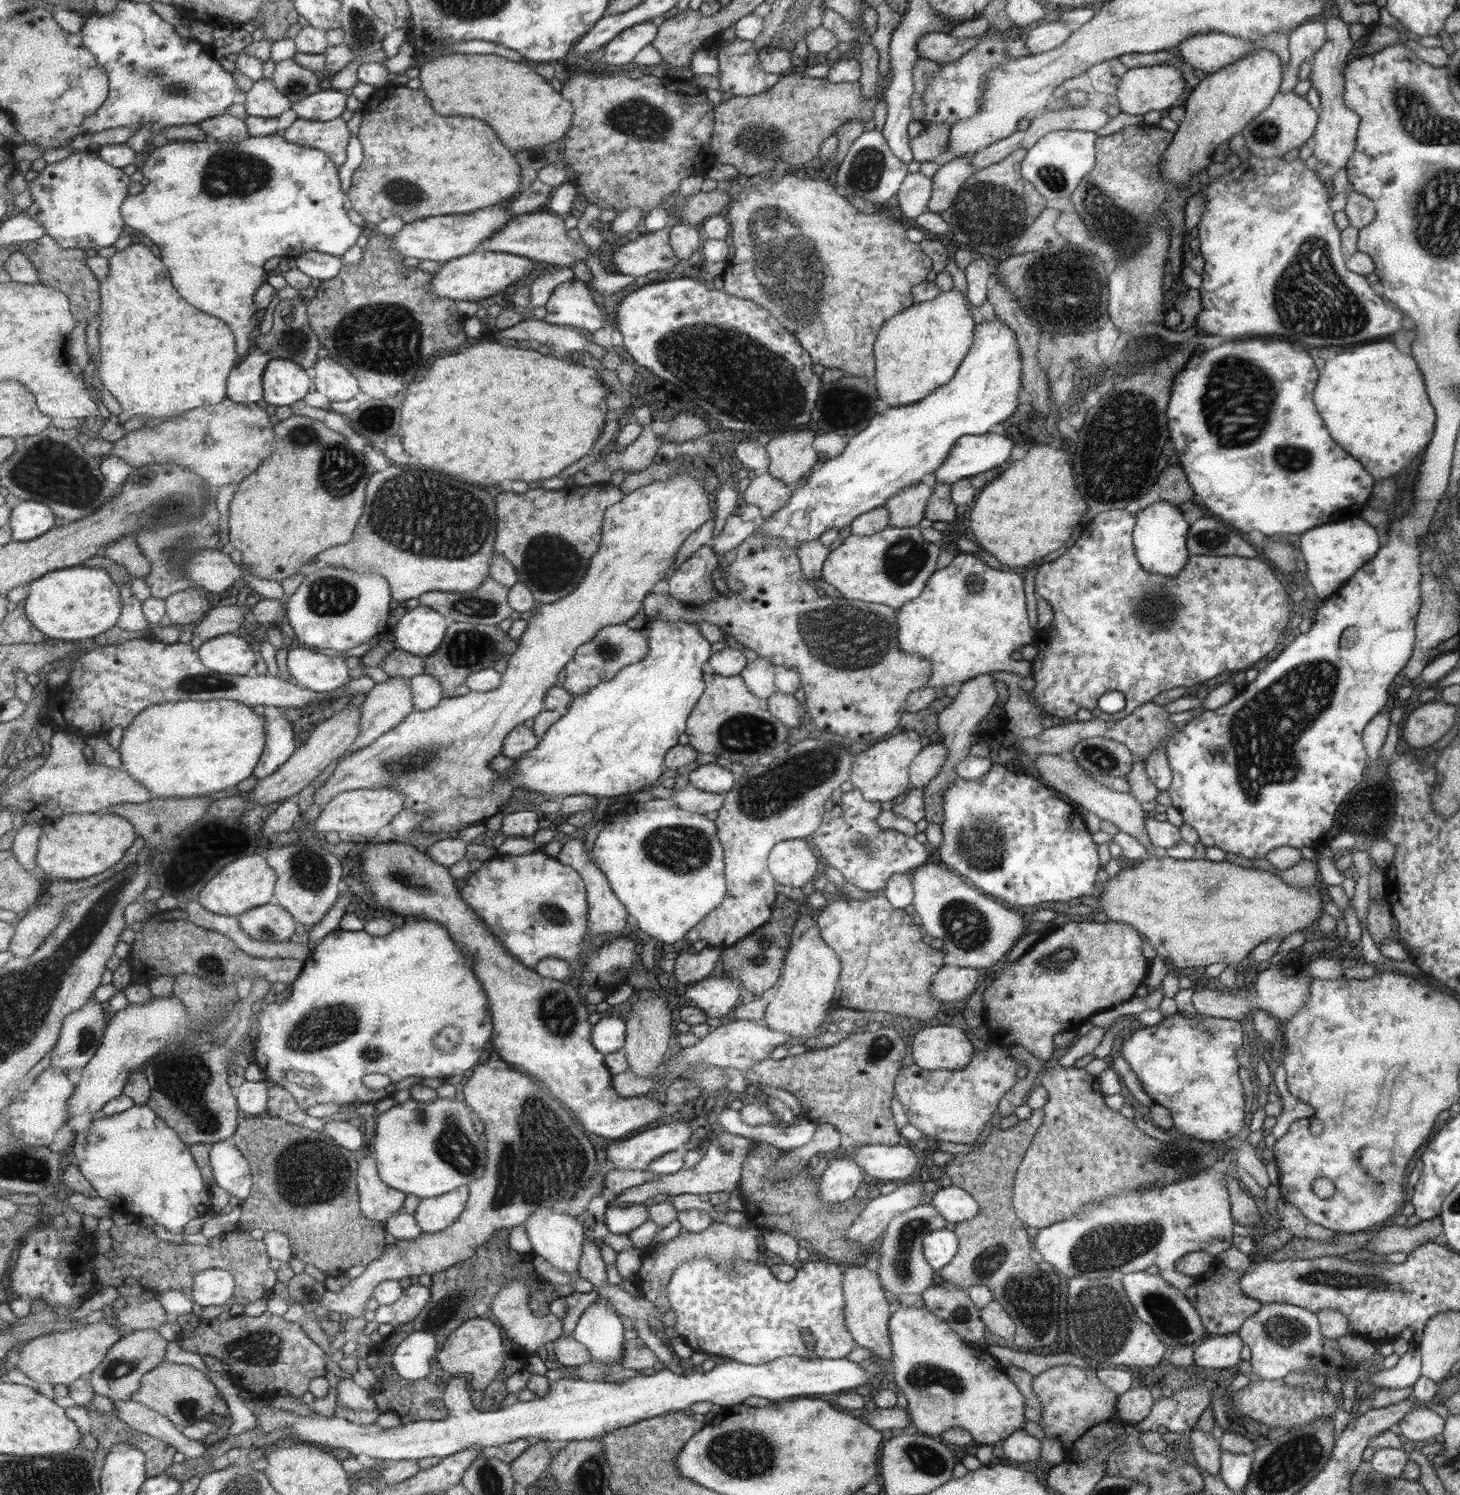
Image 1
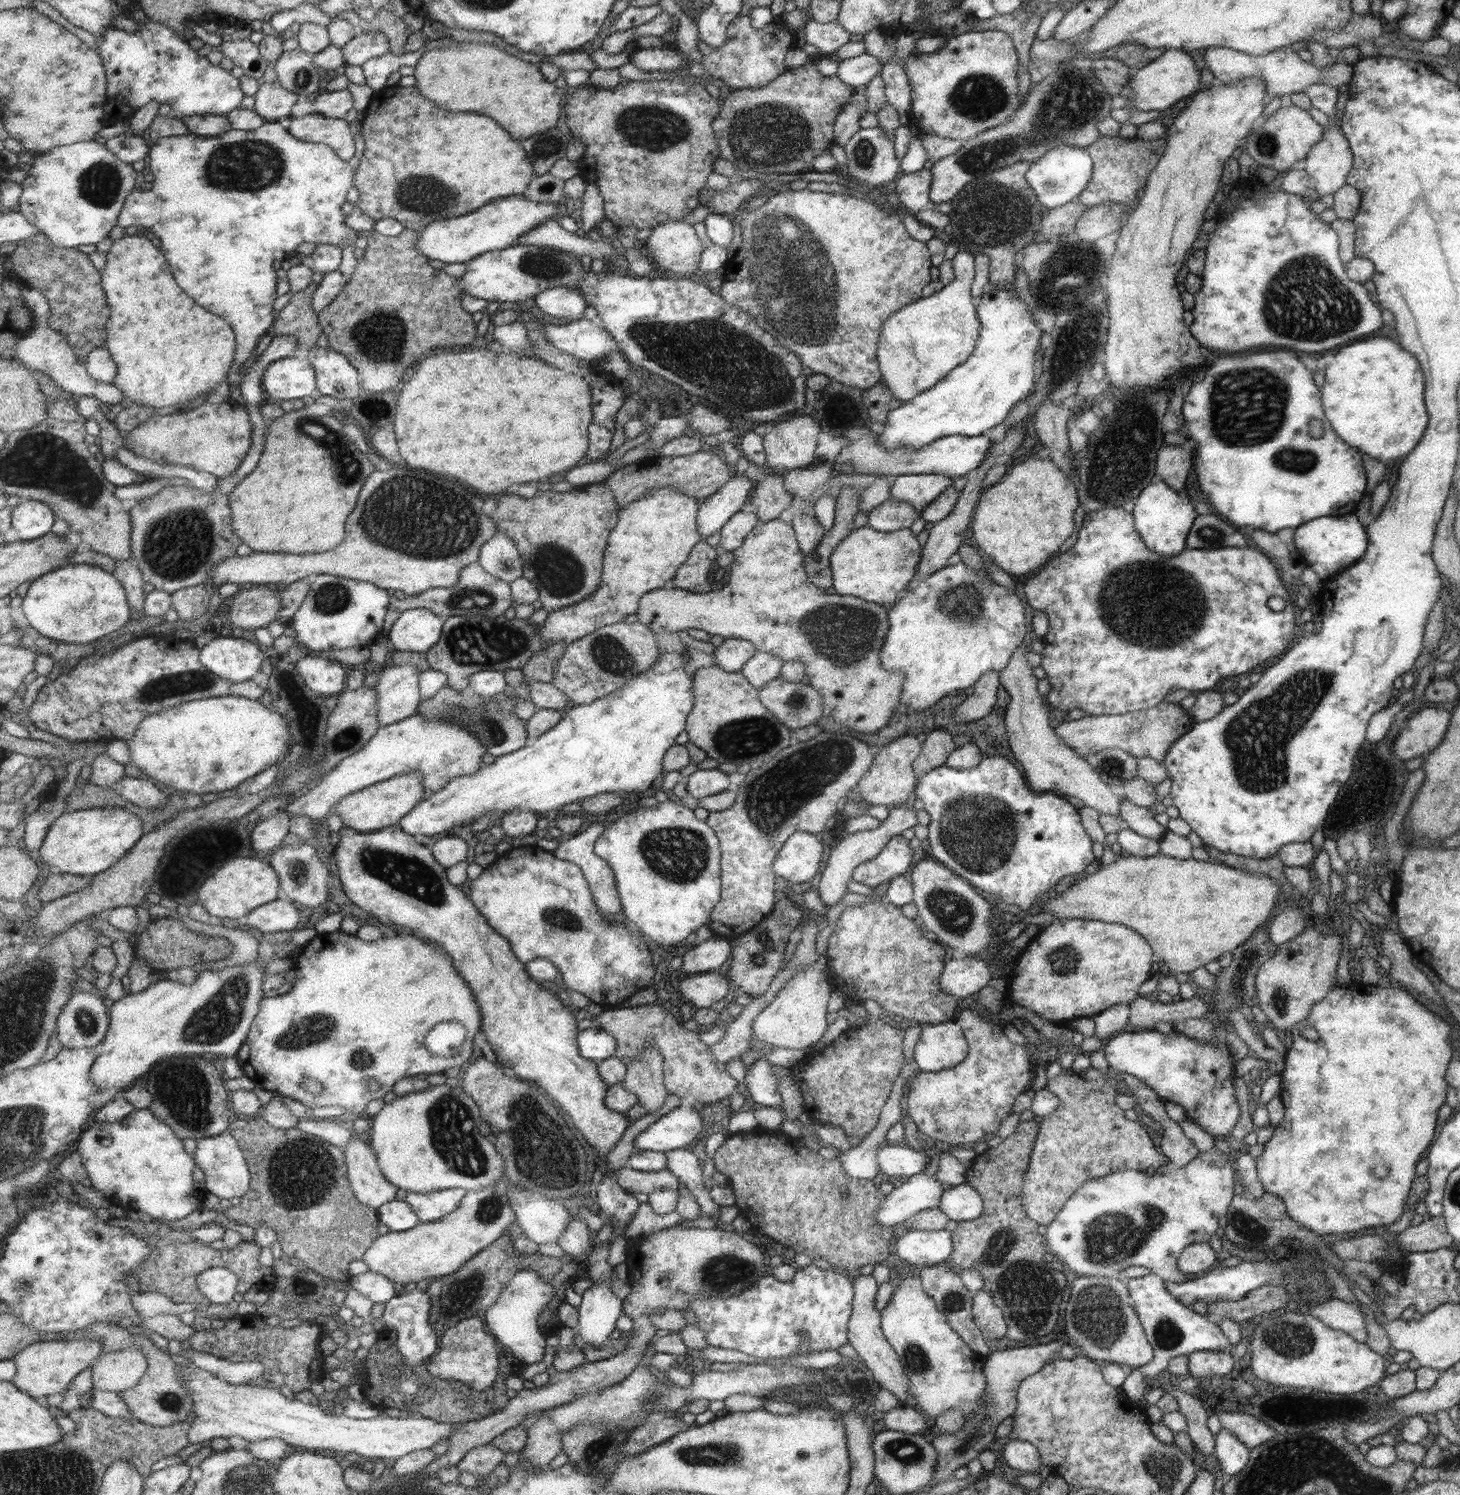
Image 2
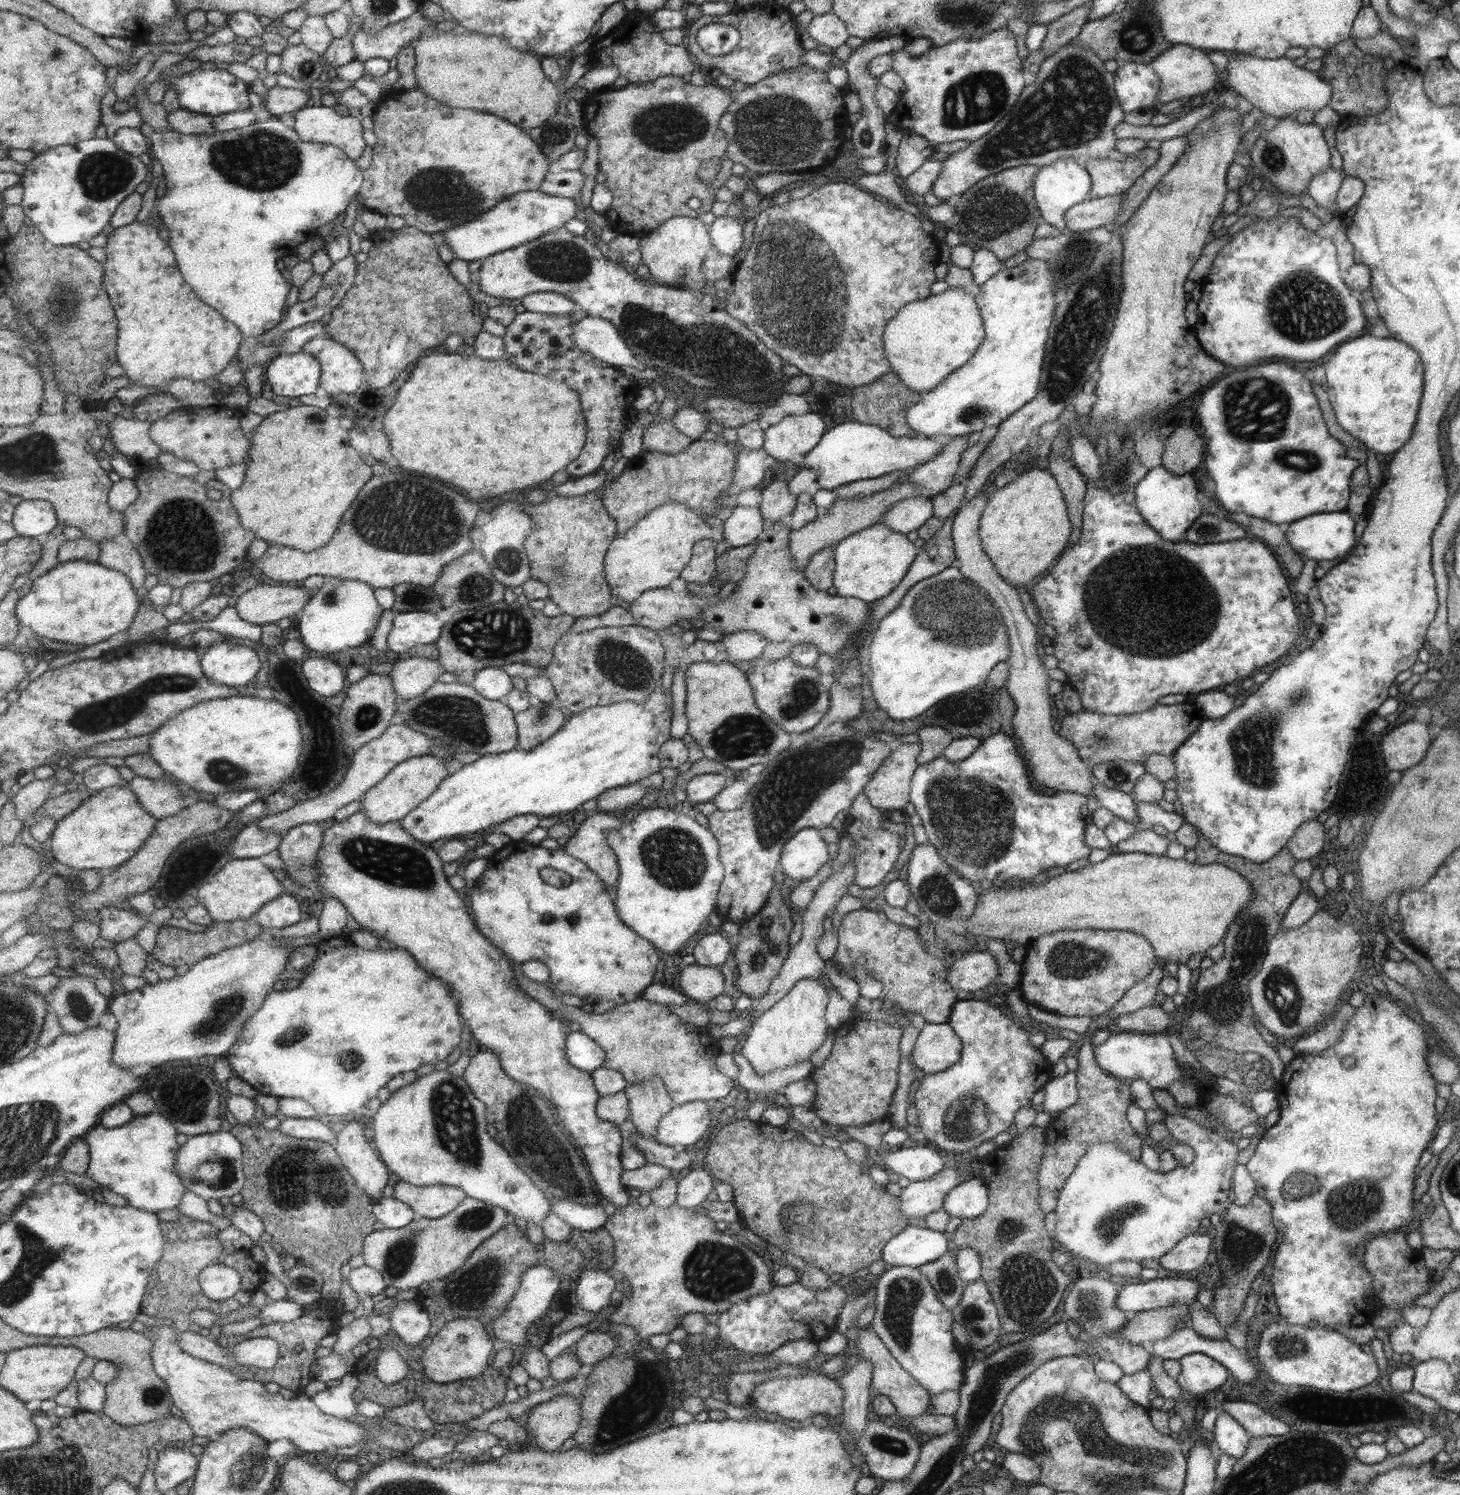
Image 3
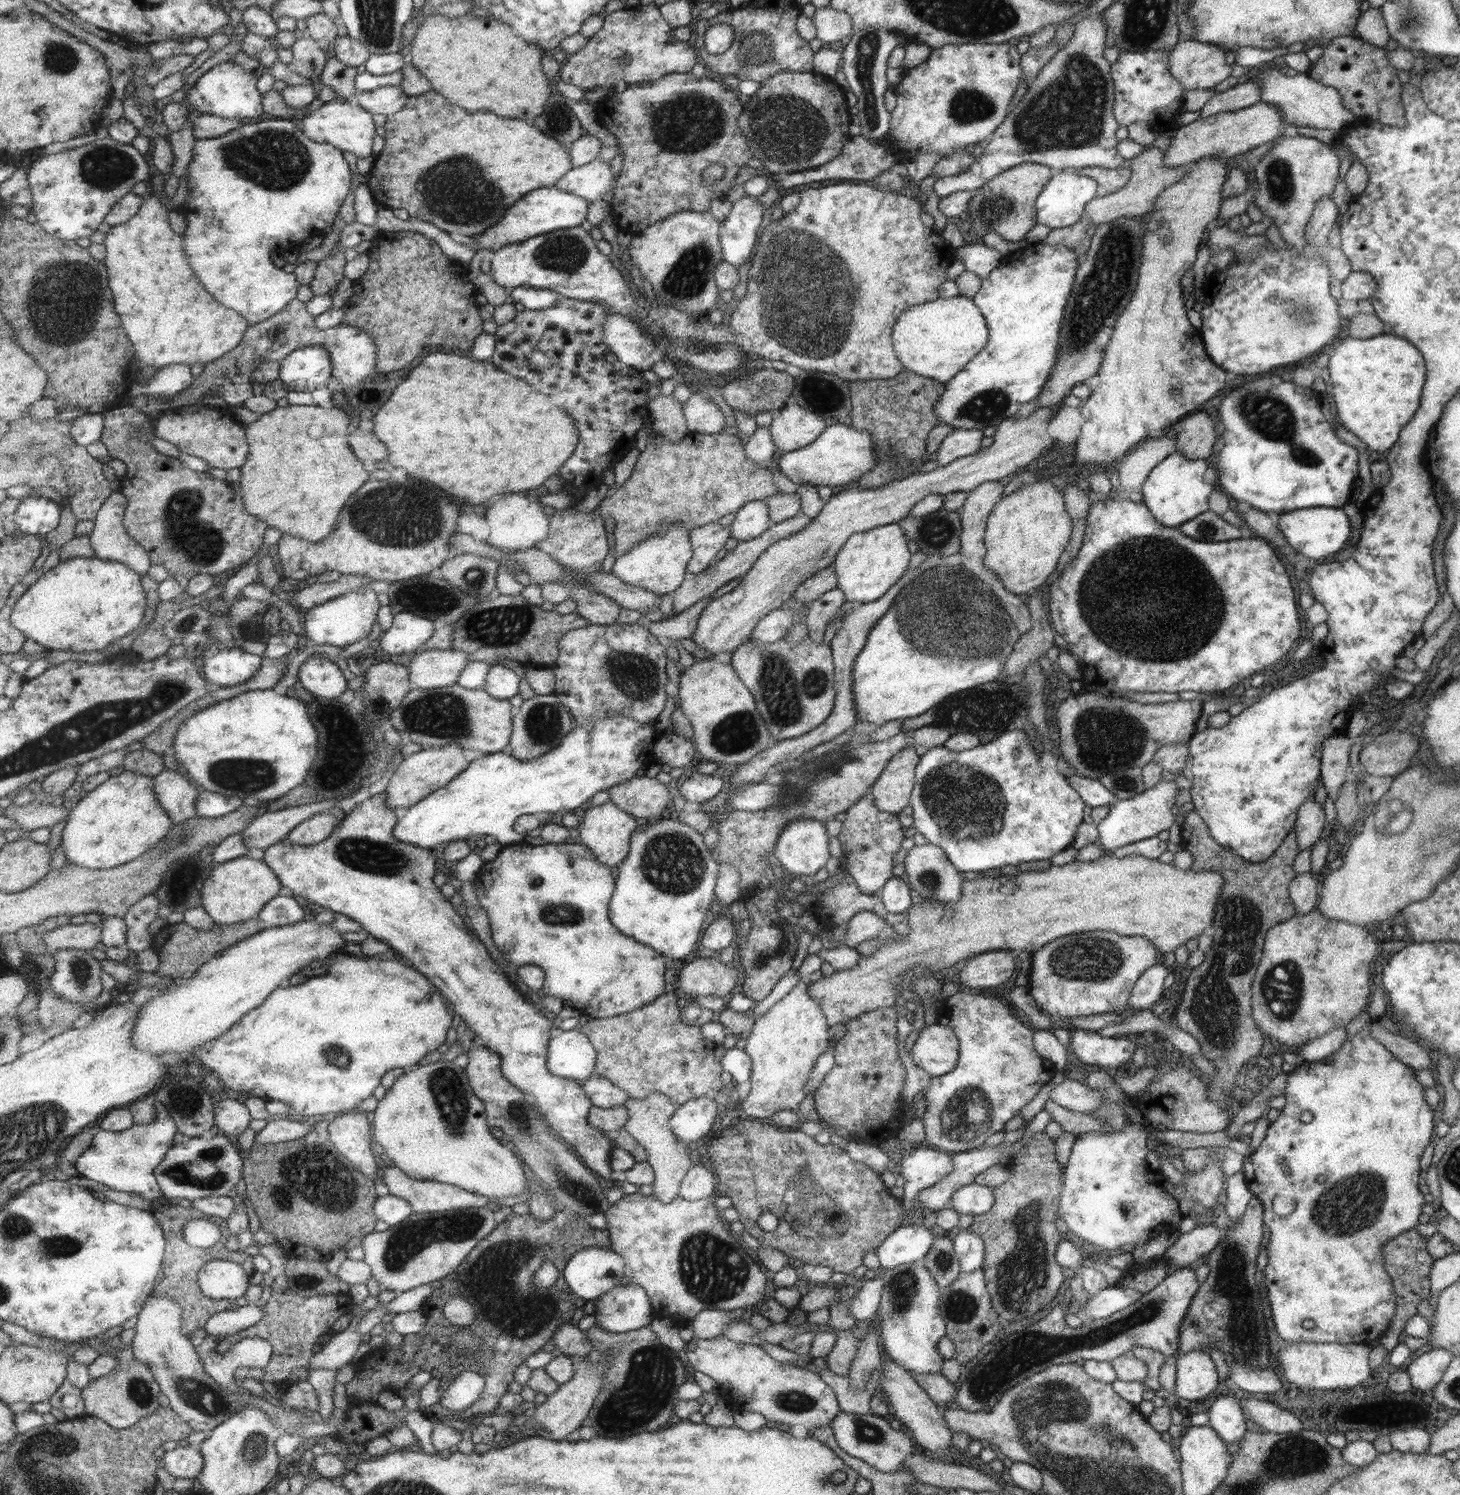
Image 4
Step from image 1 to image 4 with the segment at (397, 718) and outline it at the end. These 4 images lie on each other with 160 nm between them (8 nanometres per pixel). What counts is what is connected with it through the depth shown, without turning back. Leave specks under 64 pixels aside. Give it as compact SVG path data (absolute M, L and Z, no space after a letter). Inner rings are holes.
M457 649L420 651L409 662L415 688L443 688L459 683L468 668L470 654Z

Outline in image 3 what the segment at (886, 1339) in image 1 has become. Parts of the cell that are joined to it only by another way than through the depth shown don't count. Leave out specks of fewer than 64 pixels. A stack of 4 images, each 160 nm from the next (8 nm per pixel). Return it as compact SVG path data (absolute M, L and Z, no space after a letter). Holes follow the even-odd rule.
M869 1326L859 1328L859 1337L857 1337L852 1344L857 1348L859 1356L872 1364L871 1388L877 1390L877 1394L886 1396L889 1402L895 1407L895 1414L899 1416L915 1418L920 1414L925 1414L929 1404L929 1393L926 1391L926 1388L923 1388L922 1385L890 1355L889 1349L882 1343L882 1340L879 1340L879 1337L872 1330L865 1331L865 1329L868 1328Z

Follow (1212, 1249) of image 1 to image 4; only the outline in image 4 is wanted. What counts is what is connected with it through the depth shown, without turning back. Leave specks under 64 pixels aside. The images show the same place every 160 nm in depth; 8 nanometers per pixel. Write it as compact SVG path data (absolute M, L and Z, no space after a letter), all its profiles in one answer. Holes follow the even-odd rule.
M1133 1123L1111 1133L1088 1131L1074 1138L1069 1160L1064 1166L1066 1184L1060 1195L1059 1218L1065 1222L1069 1231L1080 1239L1080 1242L1099 1247L1102 1256L1120 1252L1122 1246L1127 1246L1131 1242L1135 1244L1134 1248L1137 1248L1161 1232L1169 1234L1177 1231L1179 1221L1192 1211L1189 1200L1211 1208L1223 1188L1224 1176L1218 1167L1219 1161L1213 1157L1198 1172L1183 1174L1186 1179L1185 1186L1167 1186L1167 1192L1165 1192L1161 1174L1155 1174L1147 1168L1145 1157L1149 1146L1145 1129Z

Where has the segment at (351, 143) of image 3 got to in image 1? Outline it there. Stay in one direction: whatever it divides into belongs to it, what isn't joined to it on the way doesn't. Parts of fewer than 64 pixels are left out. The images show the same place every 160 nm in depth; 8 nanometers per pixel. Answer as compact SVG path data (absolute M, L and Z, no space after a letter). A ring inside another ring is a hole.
M297 118L284 137L295 144L323 149L339 166L347 162L351 132L343 118L326 122Z

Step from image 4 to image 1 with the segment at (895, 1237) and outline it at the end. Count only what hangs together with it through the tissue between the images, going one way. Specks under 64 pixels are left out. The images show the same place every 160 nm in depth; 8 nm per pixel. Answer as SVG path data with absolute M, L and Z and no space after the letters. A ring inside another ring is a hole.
M944 1228L933 1230L921 1239L921 1250L929 1268L937 1272L954 1258L958 1250L958 1237Z

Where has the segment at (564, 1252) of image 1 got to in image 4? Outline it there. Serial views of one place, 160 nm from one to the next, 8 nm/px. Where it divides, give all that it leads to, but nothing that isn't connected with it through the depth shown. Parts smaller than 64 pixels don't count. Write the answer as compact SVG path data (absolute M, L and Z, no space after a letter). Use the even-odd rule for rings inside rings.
M442 1059L434 1064L419 1066L412 1072L403 1074L403 1076L395 1082L395 1086L387 1090L386 1095L379 1101L374 1111L374 1140L380 1145L380 1151L384 1152L386 1156L394 1162L397 1168L401 1168L414 1179L434 1180L457 1185L465 1190L488 1196L488 1198L505 1198L506 1196L517 1196L517 1194L524 1196L525 1192L534 1186L525 1178L523 1162L515 1152L511 1152L510 1145L506 1146L502 1139L495 1138L495 1136L491 1134L490 1124L488 1123L488 1117L485 1118L485 1112L486 1104L474 1093L474 1089L471 1087L469 1076L466 1072L466 1067L461 1068L461 1066L457 1066L455 1062L446 1062Z

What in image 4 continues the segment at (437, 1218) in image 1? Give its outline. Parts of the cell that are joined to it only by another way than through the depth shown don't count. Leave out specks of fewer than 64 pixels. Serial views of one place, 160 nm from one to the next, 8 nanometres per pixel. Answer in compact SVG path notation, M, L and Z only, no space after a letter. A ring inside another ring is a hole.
M391 1166L382 1173L384 1184L389 1192L396 1197L408 1200L415 1213L445 1212L459 1208L483 1208L491 1207L488 1196L465 1190L464 1188L449 1183L434 1180L417 1180L410 1177L405 1171L397 1166Z

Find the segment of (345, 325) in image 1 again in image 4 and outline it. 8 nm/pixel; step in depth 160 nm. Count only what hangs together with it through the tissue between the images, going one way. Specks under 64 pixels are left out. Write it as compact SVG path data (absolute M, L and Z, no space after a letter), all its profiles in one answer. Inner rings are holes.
M378 231L375 244L369 254L371 261L364 275L353 282L353 293L345 303L346 315L342 324L359 327L369 332L378 344L377 372L403 370L413 360L423 360L435 354L435 348L471 352L474 342L484 334L484 321L479 314L480 305L475 297L479 290L469 282L462 282L457 276L455 261L448 257L440 244L420 232Z

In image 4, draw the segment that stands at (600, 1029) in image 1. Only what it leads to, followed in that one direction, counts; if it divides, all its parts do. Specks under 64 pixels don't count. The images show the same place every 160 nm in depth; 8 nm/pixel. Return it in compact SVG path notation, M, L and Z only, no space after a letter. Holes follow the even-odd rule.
M580 1027L557 1033L549 1046L551 1075L583 1085L596 1074L597 1051Z

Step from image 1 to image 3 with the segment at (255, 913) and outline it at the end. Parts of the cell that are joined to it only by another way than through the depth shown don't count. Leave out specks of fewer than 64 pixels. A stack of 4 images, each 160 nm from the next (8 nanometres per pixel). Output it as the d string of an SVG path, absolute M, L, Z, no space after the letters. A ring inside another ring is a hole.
M283 894L278 899L267 903L255 916L253 921L260 928L289 928L303 920L301 906L295 898L289 894Z

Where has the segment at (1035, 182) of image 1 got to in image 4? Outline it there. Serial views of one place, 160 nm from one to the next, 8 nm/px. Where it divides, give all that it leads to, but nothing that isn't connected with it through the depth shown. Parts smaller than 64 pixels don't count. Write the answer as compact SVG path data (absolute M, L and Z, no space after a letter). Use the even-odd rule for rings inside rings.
M1054 171L1050 182L1043 187L1034 204L1037 210L1036 224L1044 224L1050 229L1071 227L1083 216L1084 207L1097 196L1097 181L1080 174Z

